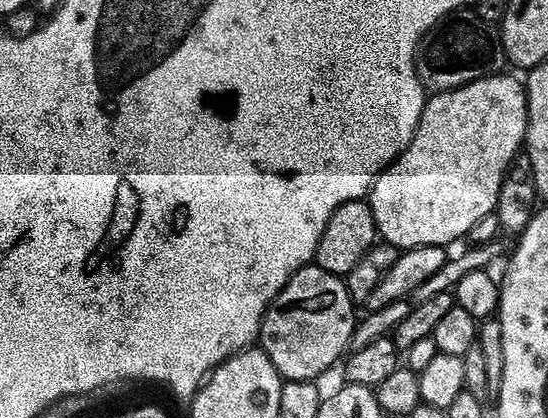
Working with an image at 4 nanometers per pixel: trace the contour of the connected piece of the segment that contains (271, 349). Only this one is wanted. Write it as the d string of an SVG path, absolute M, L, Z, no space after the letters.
M317 264L308 265L294 273L278 299L266 309L260 349L276 364L286 382L314 382L338 361L339 365L351 349L356 329L354 310L356 304L339 275L329 274Z

